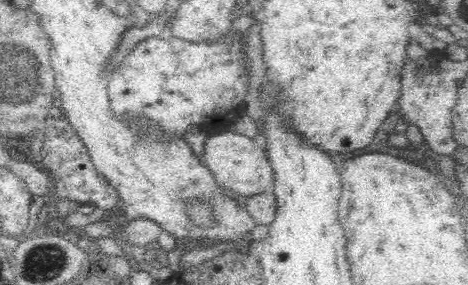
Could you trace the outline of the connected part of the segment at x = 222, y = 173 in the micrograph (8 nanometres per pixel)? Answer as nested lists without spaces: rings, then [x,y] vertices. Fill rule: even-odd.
[[[224,126],[214,130],[214,134],[206,138],[202,158],[218,184],[240,199],[269,191],[274,169],[270,159],[264,154],[259,139],[247,138]]]

